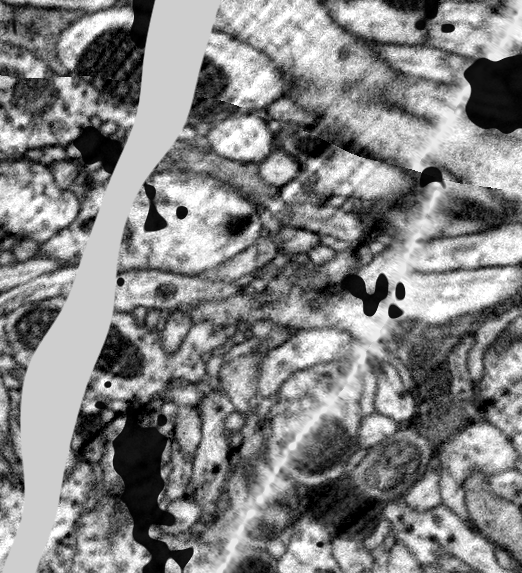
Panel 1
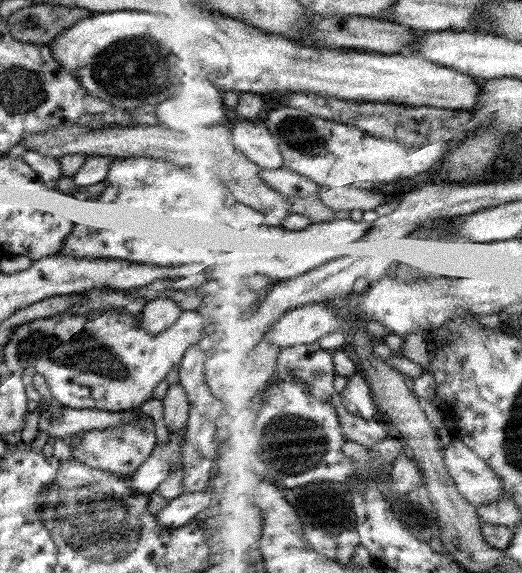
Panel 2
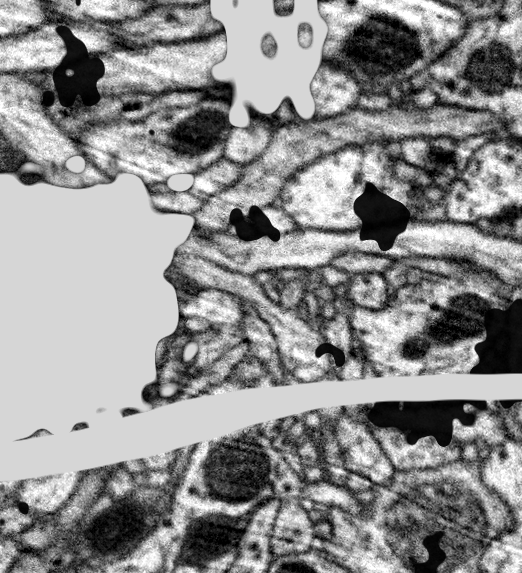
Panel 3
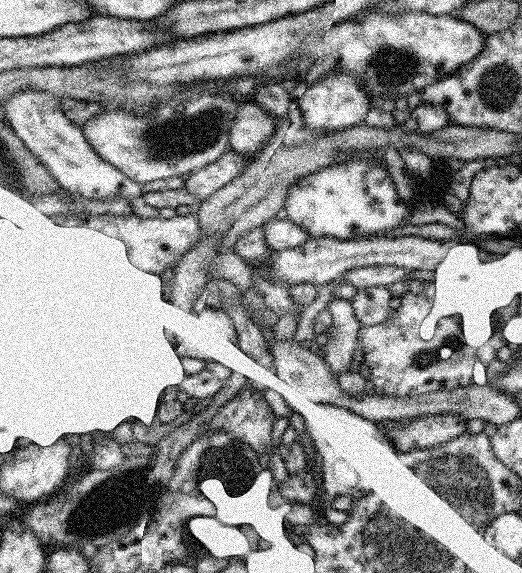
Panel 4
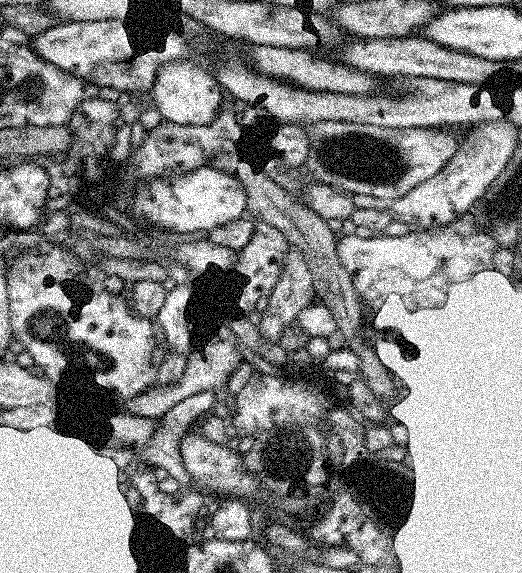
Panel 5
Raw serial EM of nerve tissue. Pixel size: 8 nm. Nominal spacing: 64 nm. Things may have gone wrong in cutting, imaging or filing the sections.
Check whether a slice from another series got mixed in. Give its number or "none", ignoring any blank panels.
none

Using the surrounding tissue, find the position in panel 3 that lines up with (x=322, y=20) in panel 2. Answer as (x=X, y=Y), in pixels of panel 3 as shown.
(x=188, y=13)

